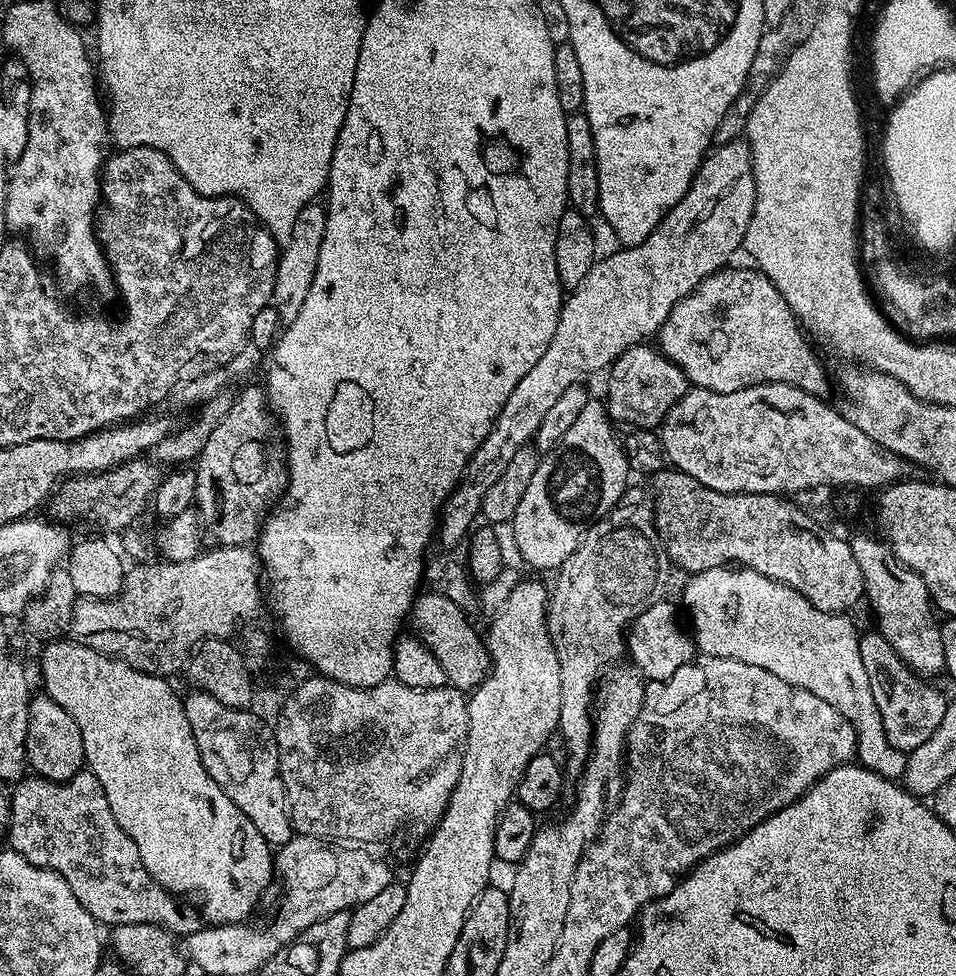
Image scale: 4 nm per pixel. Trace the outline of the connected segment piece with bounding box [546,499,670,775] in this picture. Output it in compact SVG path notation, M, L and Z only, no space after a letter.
M651 499L648 500L632 500L621 502L612 509L608 515L603 516L600 521L592 525L588 529L588 533L580 539L580 544L574 550L574 554L570 554L570 558L566 558L566 562L561 564L558 571L555 573L556 581L550 584L550 591L548 593L548 633L554 642L554 650L558 654L558 675L561 676L561 709L559 710L559 726L558 736L561 736L564 742L564 750L568 758L566 760L566 770L569 775L579 775L583 771L584 765L591 755L592 747L592 722L594 719L592 707L594 704L594 691L596 685L599 683L604 673L609 671L617 663L616 660L626 652L626 629L631 625L633 620L636 620L650 605L658 603L665 595L664 587L668 584L668 568L670 569L670 561L667 552L664 551L664 544L660 541L660 535L656 529L656 513L654 511L654 504Z

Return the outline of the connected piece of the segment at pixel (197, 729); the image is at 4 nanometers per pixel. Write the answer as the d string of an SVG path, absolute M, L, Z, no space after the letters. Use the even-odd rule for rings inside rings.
M192 690L189 696L183 697L186 718L190 721L190 730L194 730L194 742L198 746L198 754L202 766L206 766L206 774L218 782L218 786L258 826L258 834L270 846L279 846L291 840L294 835L292 827L292 814L288 811L288 795L284 789L284 783L280 777L280 763L278 762L278 750L276 749L275 731L260 716L255 716L255 711L242 708L222 706L218 698L199 690Z

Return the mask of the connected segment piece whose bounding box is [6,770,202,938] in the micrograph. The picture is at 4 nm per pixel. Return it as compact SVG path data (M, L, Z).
M82 770L73 780L64 780L60 784L35 774L21 779L12 790L12 813L6 839L12 843L9 844L11 851L22 854L34 862L34 866L49 868L66 878L70 890L74 890L74 898L78 898L101 925L153 924L180 938L194 934L202 926L199 915L184 916L181 901L148 877L138 846L134 846L130 834L118 826L118 818L114 818L114 810L110 810L110 802L106 802L106 790L102 790L102 782L98 782L90 770Z

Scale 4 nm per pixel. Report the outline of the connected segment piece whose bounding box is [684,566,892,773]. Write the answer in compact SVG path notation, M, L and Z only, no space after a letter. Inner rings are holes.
M725 566L722 568L711 568L710 570L706 570L705 572L697 572L695 574L689 575L687 577L688 585L684 588L684 604L688 607L688 616L692 619L692 626L690 625L690 632L691 635L694 637L695 647L699 649L701 653L705 656L721 656L722 658L738 658L742 662L750 662L750 666L762 666L762 670L770 670L770 674L778 674L778 678L782 678L786 682L790 682L794 686L798 686L802 690L810 690L810 694L814 694L818 698L822 698L822 702L830 702L830 706L834 706L834 710L838 710L838 714L842 714L848 719L848 722L854 726L854 730L856 731L856 755L855 759L859 761L861 765L864 765L865 762L870 762L871 764L884 764L884 770L886 773L892 772L892 760L890 760L890 756L888 754L892 754L892 752L886 752L886 748L884 748L884 744L882 744L882 738L886 738L886 734L878 734L876 732L876 724L882 724L882 718L878 714L878 706L874 702L874 694L870 690L870 678L866 674L866 670L862 667L862 654L860 653L860 637L861 633L859 631L856 632L856 628L854 625L851 624L850 621L847 619L849 618L847 615L844 614L833 614L830 612L823 612L822 610L818 610L817 608L812 605L809 600L806 598L802 598L800 594L790 586L786 586L782 582L778 582L774 578L768 578L766 574L760 574L755 572L752 568L745 568L743 566Z

